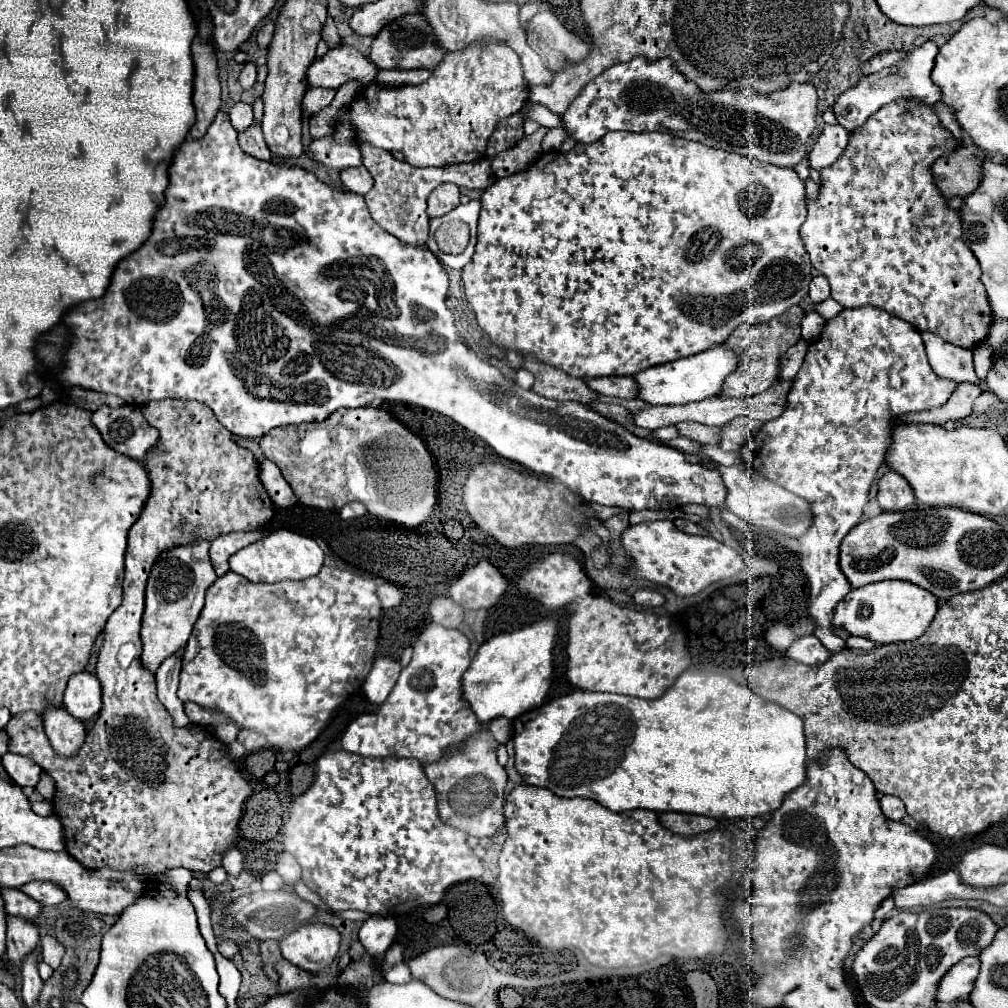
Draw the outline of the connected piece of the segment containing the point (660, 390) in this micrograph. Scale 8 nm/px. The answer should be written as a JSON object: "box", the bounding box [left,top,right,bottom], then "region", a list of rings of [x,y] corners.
{"box":[635,345,741,405],"region":[[[715,345],[703,353],[683,357],[665,365],[657,365],[653,369],[645,369],[635,375],[639,385],[639,399],[651,405],[685,405],[691,401],[703,401],[711,397],[719,397],[723,383],[729,373],[737,369],[741,363],[741,355],[725,345]]]}

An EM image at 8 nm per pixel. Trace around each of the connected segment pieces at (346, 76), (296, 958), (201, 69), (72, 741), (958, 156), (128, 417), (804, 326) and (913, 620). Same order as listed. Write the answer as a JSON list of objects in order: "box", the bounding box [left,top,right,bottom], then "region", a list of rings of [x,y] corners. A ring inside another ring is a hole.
[{"box":[307,45,377,87],"region":[[[339,45],[329,49],[323,57],[315,57],[307,67],[307,85],[309,87],[331,87],[359,79],[361,85],[369,85],[375,81],[377,67],[367,61],[357,49],[349,45]]]},{"box":[281,923,339,973],"region":[[[307,923],[281,941],[281,953],[293,965],[317,973],[331,965],[339,953],[337,929],[321,923]]]},{"box":[189,37,221,139],"region":[[[197,37],[193,41],[193,59],[195,59],[193,103],[197,109],[197,121],[191,127],[189,137],[201,139],[221,109],[221,85],[217,77],[217,59],[211,43],[203,43]]]},{"box":[43,707,85,757],"region":[[[65,707],[49,709],[43,717],[43,725],[57,755],[75,757],[85,743],[85,725],[81,721],[73,721],[73,717],[65,713]]]},{"box":[931,139,983,199],"region":[[[969,139],[963,141],[959,149],[943,155],[931,169],[935,177],[935,185],[945,199],[961,197],[973,193],[979,185],[983,151],[977,149]]]},{"box":[93,405,159,461],"region":[[[103,405],[93,413],[93,423],[111,449],[137,461],[143,461],[145,453],[159,439],[159,431],[145,421],[139,407],[131,405],[117,409]]]},{"box":[801,311,825,341],"region":[[[809,311],[805,317],[803,317],[803,323],[801,323],[801,337],[805,341],[815,341],[821,331],[823,331],[823,325],[825,325],[825,319],[817,313],[817,311]]]},{"box":[833,581,937,643],"region":[[[879,581],[851,593],[837,605],[833,623],[835,627],[847,629],[851,635],[867,637],[875,643],[897,643],[911,641],[925,633],[937,611],[937,597],[933,593],[913,585],[909,581]]]}]

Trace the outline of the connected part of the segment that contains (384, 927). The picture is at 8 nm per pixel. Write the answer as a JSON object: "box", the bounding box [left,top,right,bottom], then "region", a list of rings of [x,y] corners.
{"box":[359,917,397,953],"region":[[[369,917],[359,931],[359,941],[367,953],[385,953],[393,943],[395,933],[397,925],[393,917]]]}

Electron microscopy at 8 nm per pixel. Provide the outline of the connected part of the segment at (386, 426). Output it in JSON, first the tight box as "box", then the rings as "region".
{"box":[259,409,435,527],"region":[[[339,409],[321,423],[277,427],[261,437],[259,445],[281,469],[299,503],[307,507],[339,511],[351,501],[361,501],[371,515],[407,527],[425,523],[435,509],[433,457],[419,437],[383,409]]]}

